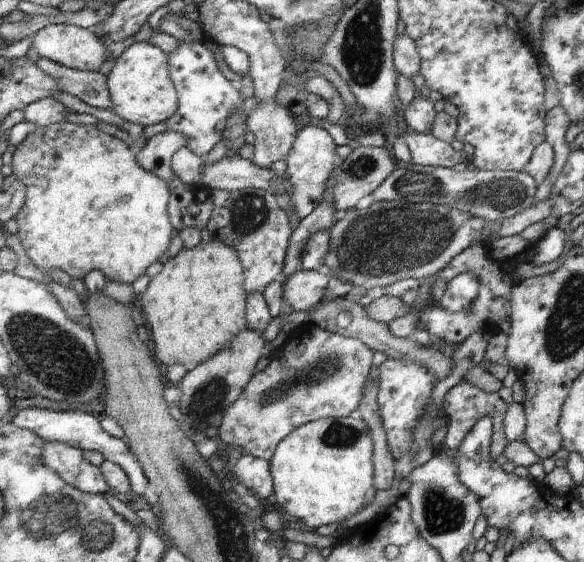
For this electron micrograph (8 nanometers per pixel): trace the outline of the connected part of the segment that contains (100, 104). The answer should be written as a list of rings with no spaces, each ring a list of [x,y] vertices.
[[[40,57],[37,63],[41,70],[59,82],[65,92],[79,97],[91,106],[114,112],[108,75],[75,70],[45,57]]]

